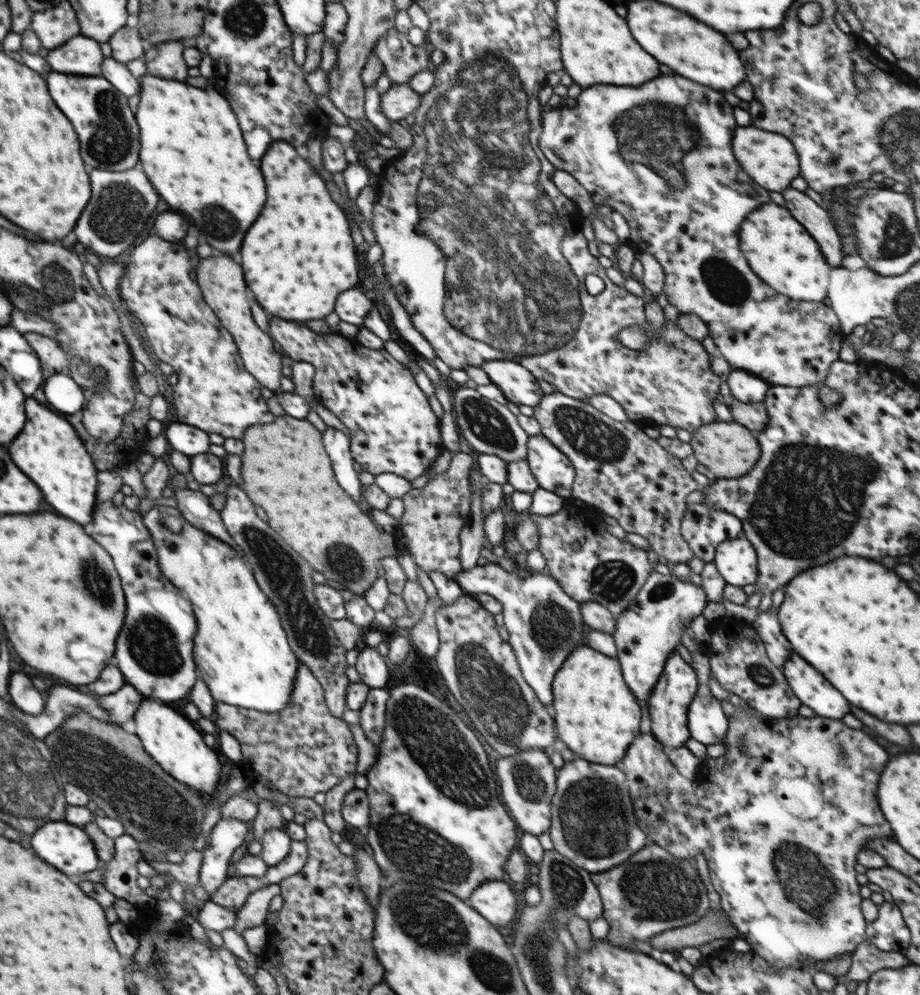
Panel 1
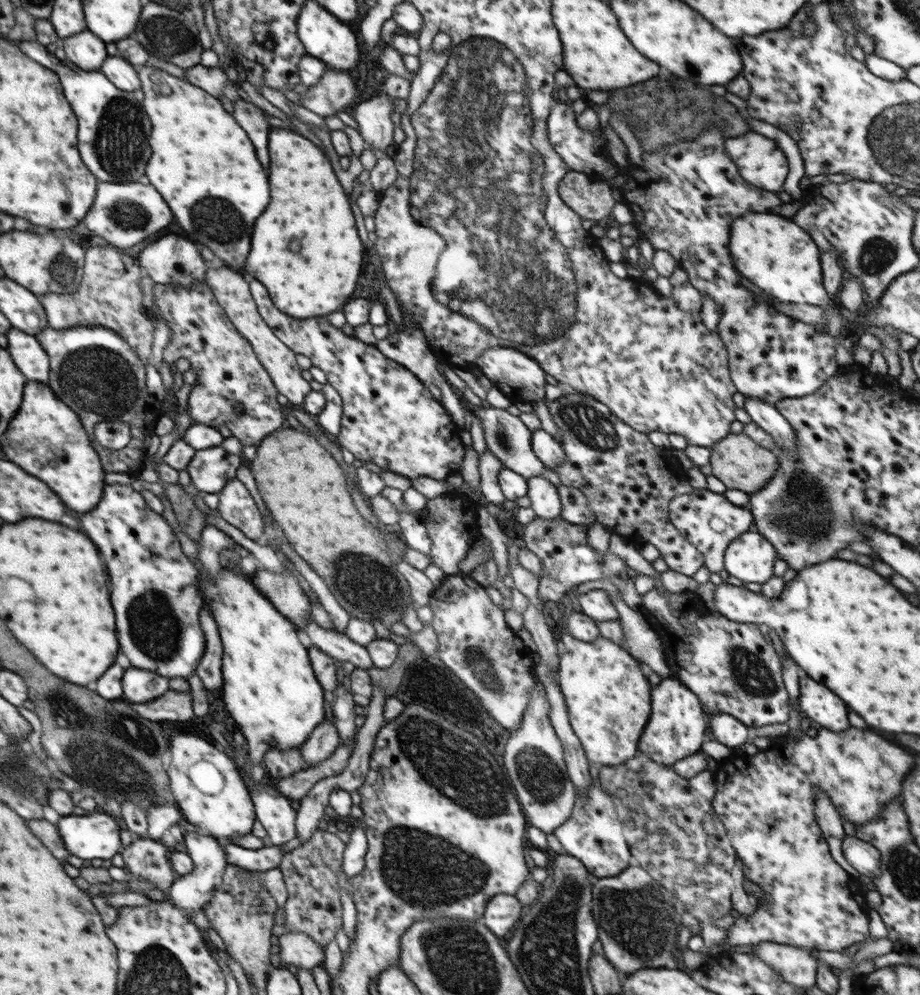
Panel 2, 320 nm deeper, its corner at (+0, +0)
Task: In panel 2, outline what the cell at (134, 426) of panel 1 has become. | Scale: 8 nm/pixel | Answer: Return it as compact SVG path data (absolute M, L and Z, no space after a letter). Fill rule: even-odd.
M78 325L67 329L53 329L49 326L35 335L42 348L48 353L52 374L49 375L48 386L58 392L58 398L70 408L78 408L82 412L82 420L86 420L86 430L94 441L94 450L98 452L104 472L128 473L140 466L146 457L144 447L147 437L154 431L162 416L160 401L146 389L146 366L139 359L134 348L112 329L94 325ZM100 421L122 421L130 425L130 442L120 450L112 450L95 443L95 425Z

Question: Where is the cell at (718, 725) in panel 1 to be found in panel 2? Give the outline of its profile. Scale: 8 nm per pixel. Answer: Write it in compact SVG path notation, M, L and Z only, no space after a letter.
M725 712L710 716L708 725L714 732L715 740L730 749L744 745L751 734L751 728Z

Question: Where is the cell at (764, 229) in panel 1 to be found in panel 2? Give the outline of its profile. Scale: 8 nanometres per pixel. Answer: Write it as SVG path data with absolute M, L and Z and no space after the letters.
M746 214L734 220L729 236L729 251L735 268L752 280L762 292L794 304L821 306L830 303L820 272L820 252L800 226L776 214Z

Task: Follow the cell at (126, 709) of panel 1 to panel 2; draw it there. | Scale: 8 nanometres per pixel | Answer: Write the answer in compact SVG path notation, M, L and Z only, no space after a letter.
M128 668L122 678L122 700L128 703L145 703L162 696L168 689L168 679L152 671Z

